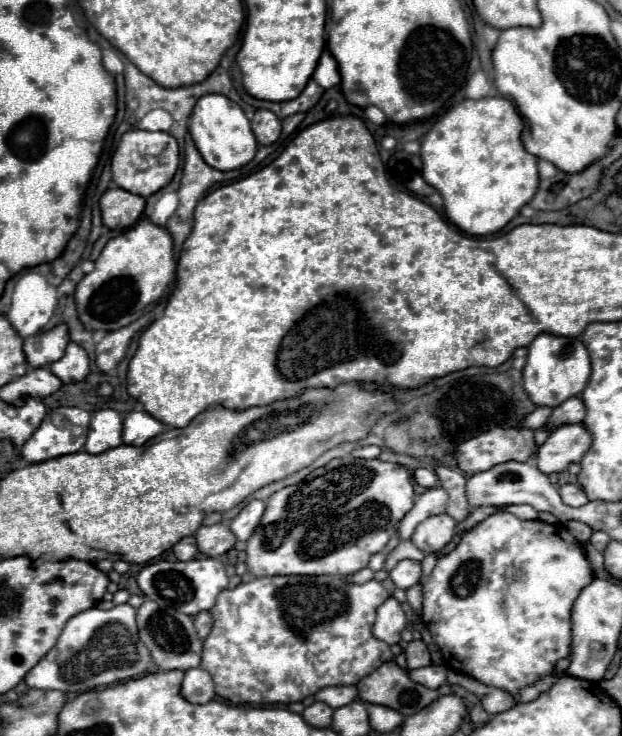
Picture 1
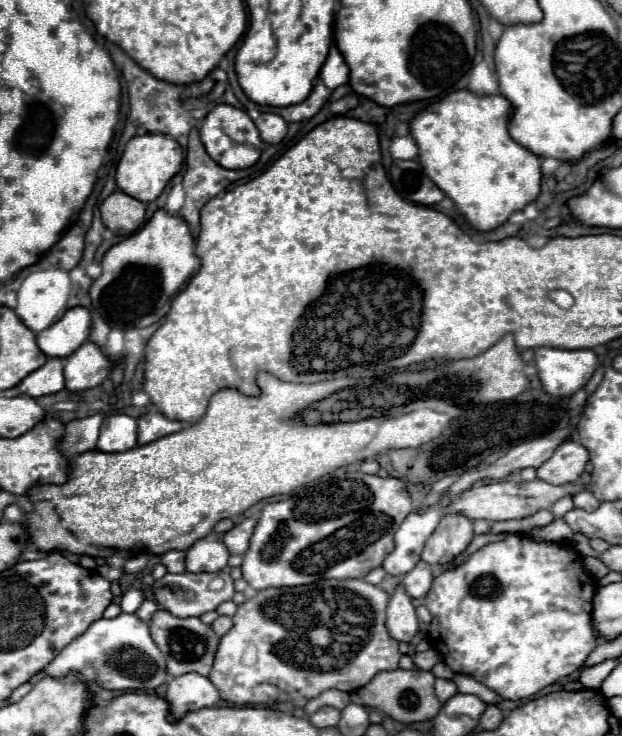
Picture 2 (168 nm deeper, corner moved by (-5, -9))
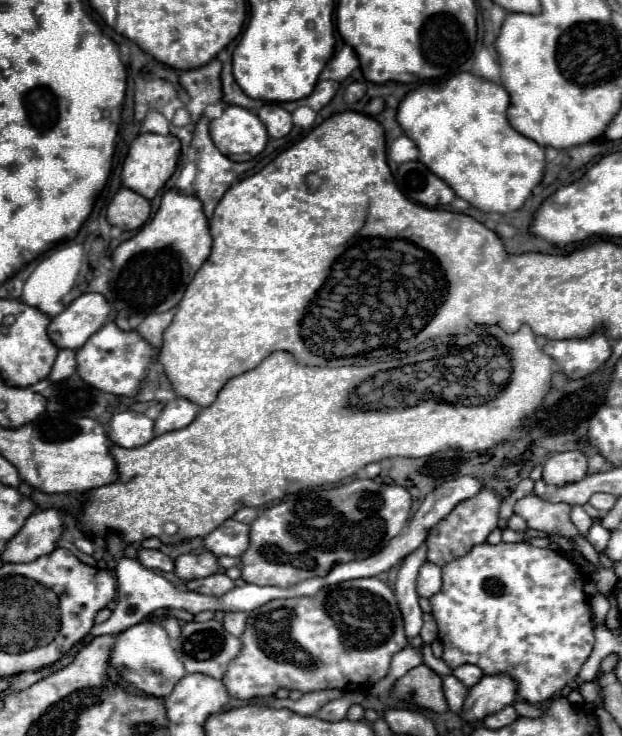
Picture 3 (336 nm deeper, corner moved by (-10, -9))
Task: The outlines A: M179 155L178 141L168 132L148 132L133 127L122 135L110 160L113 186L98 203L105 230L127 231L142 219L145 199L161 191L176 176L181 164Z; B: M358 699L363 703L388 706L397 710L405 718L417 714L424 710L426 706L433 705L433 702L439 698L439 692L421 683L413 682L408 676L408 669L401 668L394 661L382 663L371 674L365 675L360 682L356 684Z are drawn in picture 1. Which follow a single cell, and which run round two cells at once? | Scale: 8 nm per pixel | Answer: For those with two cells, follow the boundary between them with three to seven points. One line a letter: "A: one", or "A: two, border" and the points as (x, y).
A: two, border (113, 186), (127, 189), (146, 198)
B: one

